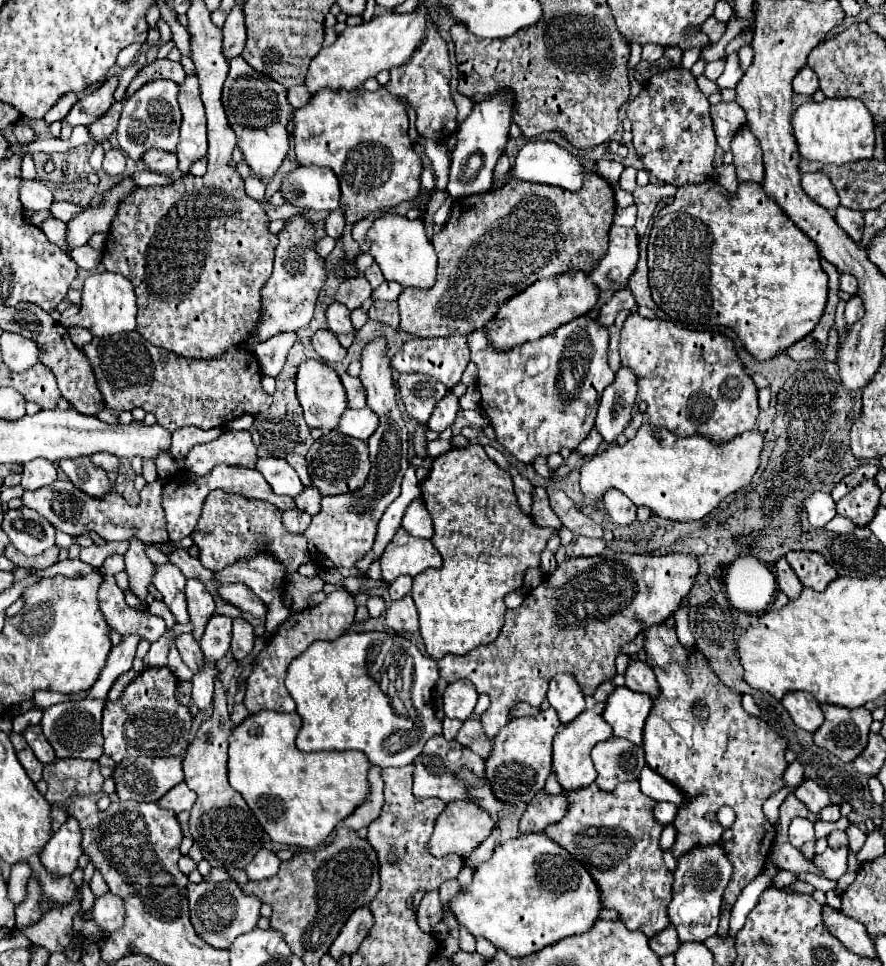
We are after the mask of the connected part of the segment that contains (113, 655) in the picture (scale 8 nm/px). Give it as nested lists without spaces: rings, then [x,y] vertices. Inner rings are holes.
[[[125,634],[121,638],[121,644],[111,648],[111,652],[107,656],[107,664],[105,664],[99,680],[89,690],[89,698],[103,698],[103,700],[107,698],[107,692],[113,686],[113,682],[117,680],[117,676],[121,676],[123,672],[127,672],[131,668],[139,642],[141,642],[141,638],[137,638],[137,634]]]

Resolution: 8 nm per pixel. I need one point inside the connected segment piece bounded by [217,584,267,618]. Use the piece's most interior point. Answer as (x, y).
(237, 594)

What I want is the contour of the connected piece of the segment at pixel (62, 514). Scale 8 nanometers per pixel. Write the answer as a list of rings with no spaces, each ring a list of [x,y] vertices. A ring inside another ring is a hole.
[[[55,480],[53,484],[39,488],[35,492],[23,494],[23,504],[27,508],[37,510],[47,522],[51,522],[57,530],[67,532],[71,536],[79,536],[85,532],[97,532],[107,540],[131,540],[139,538],[145,544],[157,544],[167,542],[167,530],[165,530],[165,514],[161,508],[161,482],[155,480],[147,484],[147,488],[141,490],[141,504],[129,506],[123,496],[117,492],[109,494],[107,498],[91,498],[77,490],[69,480]]]

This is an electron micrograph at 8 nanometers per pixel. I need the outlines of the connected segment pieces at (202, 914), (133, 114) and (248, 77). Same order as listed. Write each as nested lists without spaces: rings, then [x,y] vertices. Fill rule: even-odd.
[[[233,880],[219,884],[189,884],[191,924],[197,934],[213,948],[229,948],[237,936],[251,932],[259,922],[259,908],[261,900],[253,894],[245,894],[243,888]]]
[[[153,80],[141,86],[133,96],[123,102],[123,112],[117,126],[117,142],[121,150],[133,158],[141,160],[145,150],[157,148],[165,152],[175,152],[179,142],[179,126],[181,126],[181,110],[177,104],[179,86],[171,80]]]
[[[237,56],[229,62],[229,76],[223,84],[221,102],[225,106],[227,120],[237,134],[237,146],[243,152],[245,162],[251,166],[255,176],[271,178],[287,156],[291,140],[287,134],[287,120],[291,116],[287,90],[269,76],[259,74],[241,56]]]

